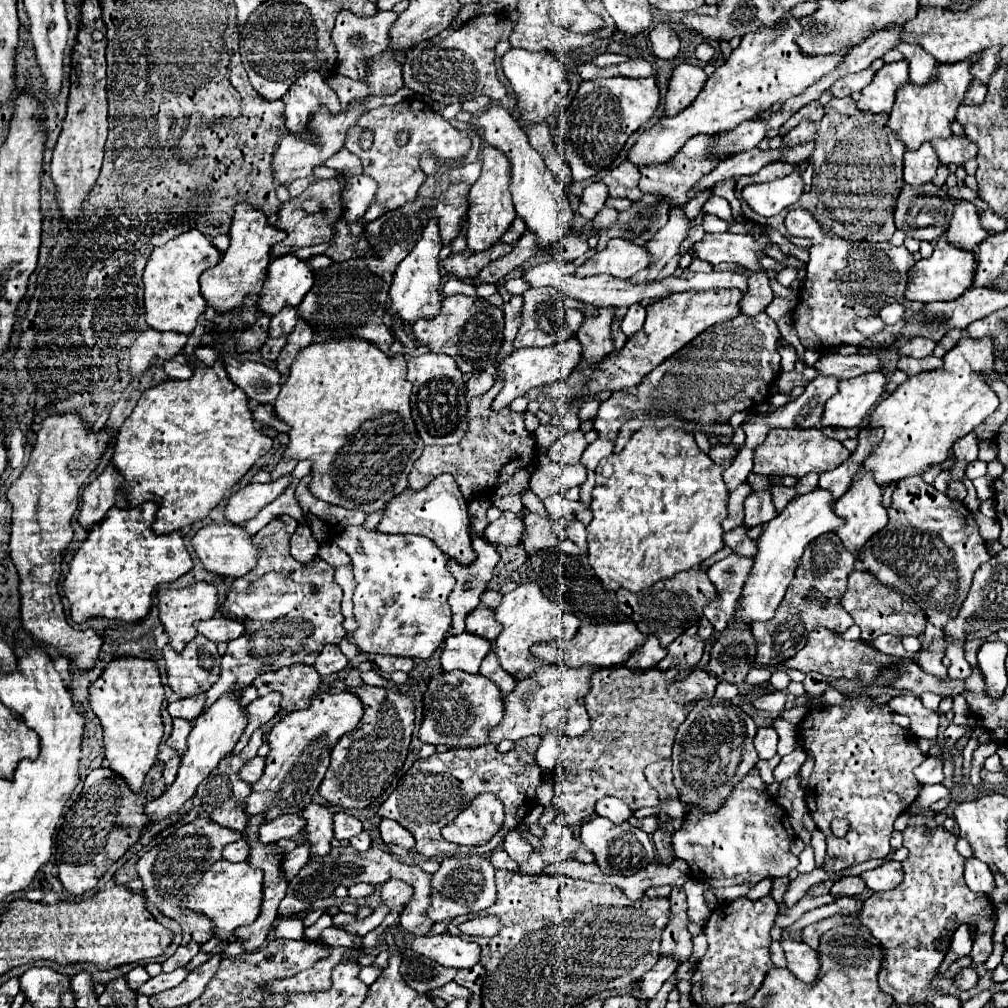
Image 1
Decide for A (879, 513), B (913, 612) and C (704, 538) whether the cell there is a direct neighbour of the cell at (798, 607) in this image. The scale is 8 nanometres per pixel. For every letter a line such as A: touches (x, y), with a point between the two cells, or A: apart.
A: touches (845, 545)
B: touches (843, 594)
C: apart

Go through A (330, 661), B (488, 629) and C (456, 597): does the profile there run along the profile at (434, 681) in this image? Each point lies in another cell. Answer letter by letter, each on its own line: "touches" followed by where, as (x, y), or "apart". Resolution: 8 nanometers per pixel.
A: apart
B: apart
C: apart

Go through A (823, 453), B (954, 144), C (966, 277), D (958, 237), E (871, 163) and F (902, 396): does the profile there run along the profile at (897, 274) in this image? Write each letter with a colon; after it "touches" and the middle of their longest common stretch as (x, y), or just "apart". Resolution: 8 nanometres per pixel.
A: apart
B: apart
C: touches (906, 287)
D: apart
E: touches (813, 217)
F: apart

